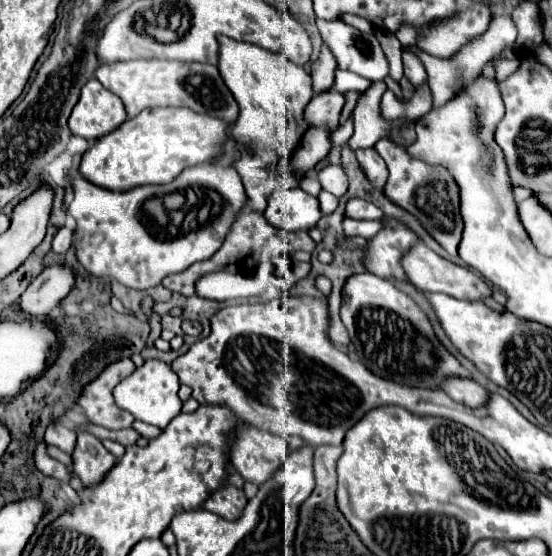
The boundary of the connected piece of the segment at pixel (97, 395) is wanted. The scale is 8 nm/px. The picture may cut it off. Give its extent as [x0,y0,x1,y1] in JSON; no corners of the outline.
[78,360,136,428]

